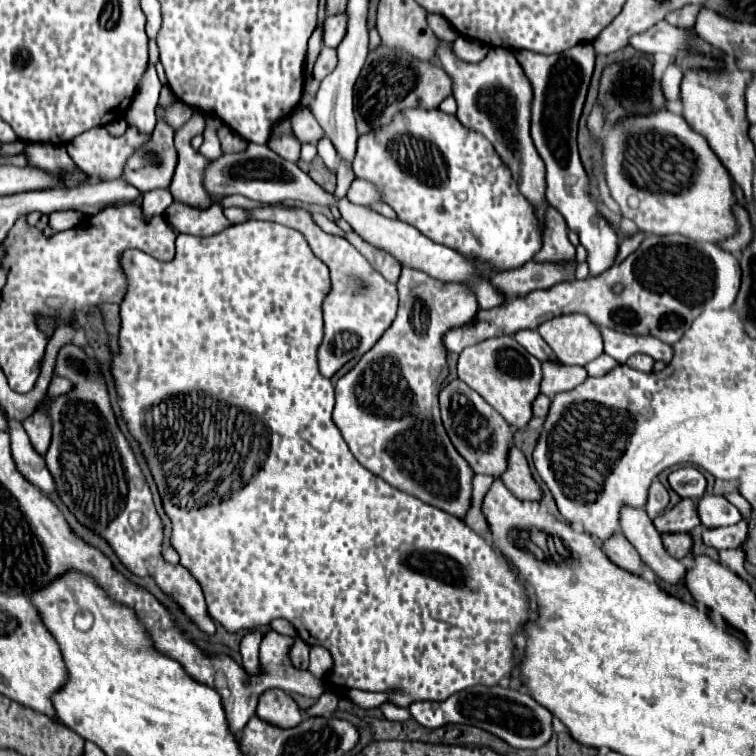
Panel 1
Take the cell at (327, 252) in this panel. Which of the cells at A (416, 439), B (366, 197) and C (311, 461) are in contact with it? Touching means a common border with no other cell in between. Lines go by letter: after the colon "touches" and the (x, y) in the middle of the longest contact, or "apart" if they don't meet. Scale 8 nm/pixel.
A: touches (390, 324)
B: apart
C: touches (325, 295)

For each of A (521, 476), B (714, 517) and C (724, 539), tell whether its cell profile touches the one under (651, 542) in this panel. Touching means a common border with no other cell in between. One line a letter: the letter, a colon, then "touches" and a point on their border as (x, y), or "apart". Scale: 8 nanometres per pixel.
A: apart
B: apart
C: apart

